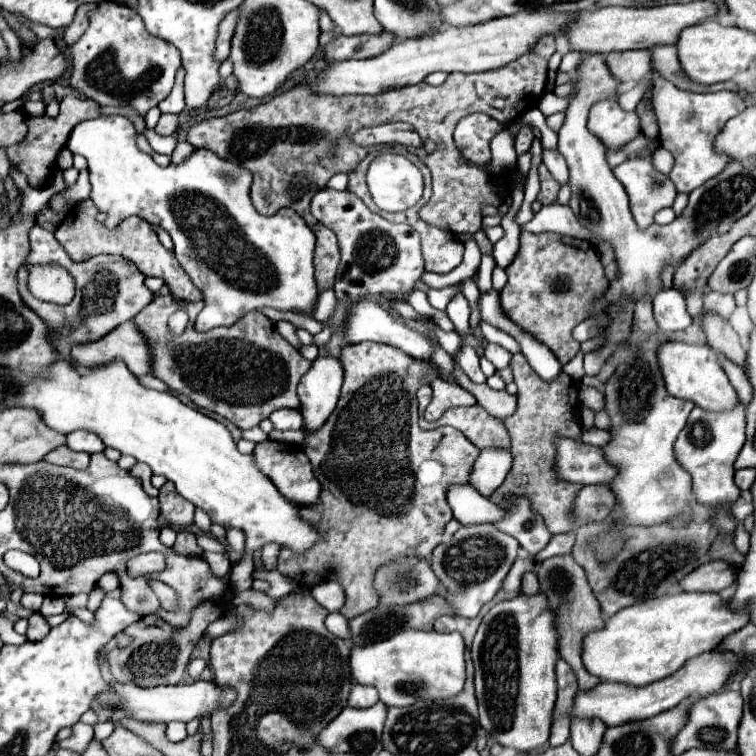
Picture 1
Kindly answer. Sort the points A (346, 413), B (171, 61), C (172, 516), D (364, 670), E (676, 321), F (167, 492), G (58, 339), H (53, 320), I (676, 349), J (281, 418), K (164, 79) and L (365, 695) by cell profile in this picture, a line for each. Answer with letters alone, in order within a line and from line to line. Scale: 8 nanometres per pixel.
A
B K
C F
D
E
G H
I
J
L

